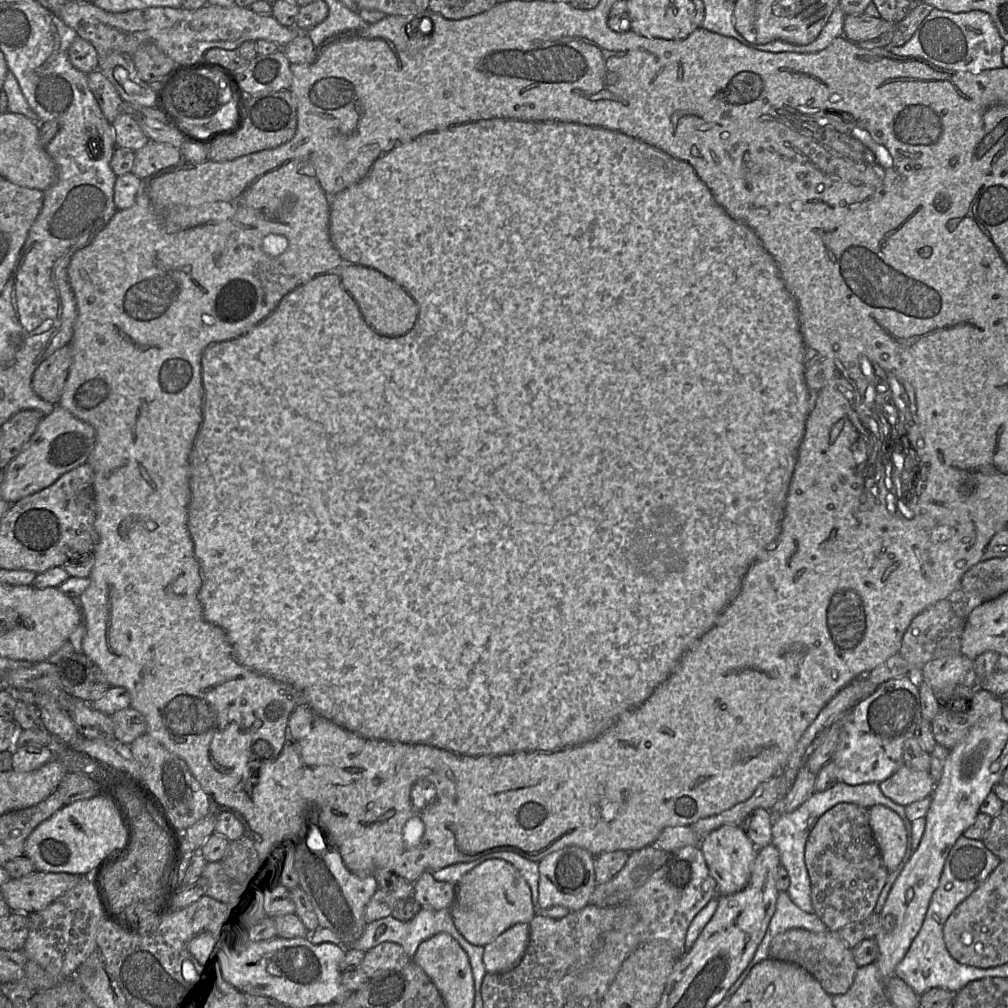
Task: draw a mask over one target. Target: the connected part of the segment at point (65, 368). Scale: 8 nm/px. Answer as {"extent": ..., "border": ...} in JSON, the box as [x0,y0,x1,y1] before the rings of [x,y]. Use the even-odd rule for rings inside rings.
{"extent":[32,345,73,405],"border":[[[66,345],[44,359],[34,371],[32,389],[42,400],[58,405],[73,360],[70,345]]]}

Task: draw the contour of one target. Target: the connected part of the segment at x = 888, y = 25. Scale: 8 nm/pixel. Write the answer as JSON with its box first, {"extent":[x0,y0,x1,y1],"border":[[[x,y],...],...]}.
{"extent":[843,13,895,43],"border":[[[864,13],[846,15],[843,24],[843,36],[853,43],[869,40],[880,36],[894,28],[895,23],[873,18]]]}

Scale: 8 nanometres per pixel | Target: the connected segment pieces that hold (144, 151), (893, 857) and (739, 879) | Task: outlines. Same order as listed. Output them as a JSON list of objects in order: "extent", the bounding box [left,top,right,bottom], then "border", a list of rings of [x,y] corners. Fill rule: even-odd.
[{"extent":[132,141,182,179],"border":[[[148,141],[145,146],[134,151],[135,158],[132,173],[144,179],[161,169],[174,166],[182,160],[182,153],[167,143]]]},{"extent":[869,805,907,872],"border":[[[883,805],[869,809],[869,824],[888,872],[902,862],[907,850],[907,831],[901,817]]]},{"extent":[700,825,757,896],"border":[[[724,825],[708,835],[700,843],[710,875],[718,886],[718,894],[727,896],[745,888],[749,882],[757,849],[745,833],[743,826]]]}]

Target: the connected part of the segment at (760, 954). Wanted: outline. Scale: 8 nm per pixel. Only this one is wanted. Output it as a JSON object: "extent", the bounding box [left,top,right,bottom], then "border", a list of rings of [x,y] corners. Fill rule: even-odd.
{"extent":[726,892,828,997],"border":[[[779,892],[775,913],[770,920],[761,943],[749,963],[750,966],[746,967],[741,973],[738,977],[739,980],[731,987],[726,997],[731,997],[739,989],[756,964],[769,958],[769,946],[773,938],[792,928],[802,928],[817,933],[828,931],[827,926],[815,913],[803,911],[792,902],[787,892]]]}

